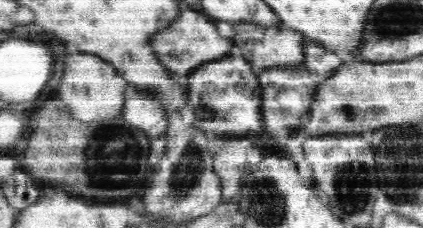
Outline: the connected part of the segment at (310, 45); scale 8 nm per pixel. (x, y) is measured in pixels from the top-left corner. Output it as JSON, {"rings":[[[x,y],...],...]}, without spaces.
{"rings":[[[306,38],[306,54],[308,54],[308,63],[305,68],[316,75],[318,83],[326,83],[336,75],[336,71],[346,63],[342,57],[338,57],[334,51],[326,51],[317,45],[313,40]]]}

